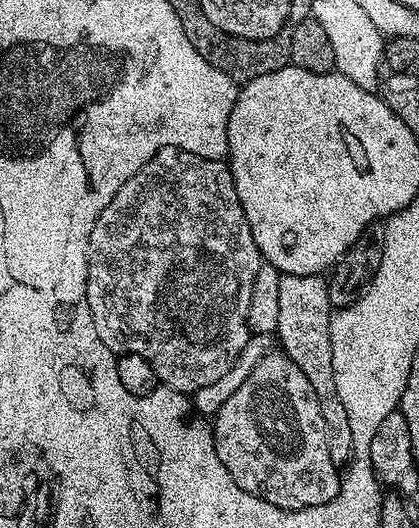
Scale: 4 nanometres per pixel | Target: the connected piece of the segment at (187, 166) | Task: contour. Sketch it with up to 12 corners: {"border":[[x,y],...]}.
{"border":[[163,148],[88,239],[109,352],[193,394],[262,257],[224,160]]}

